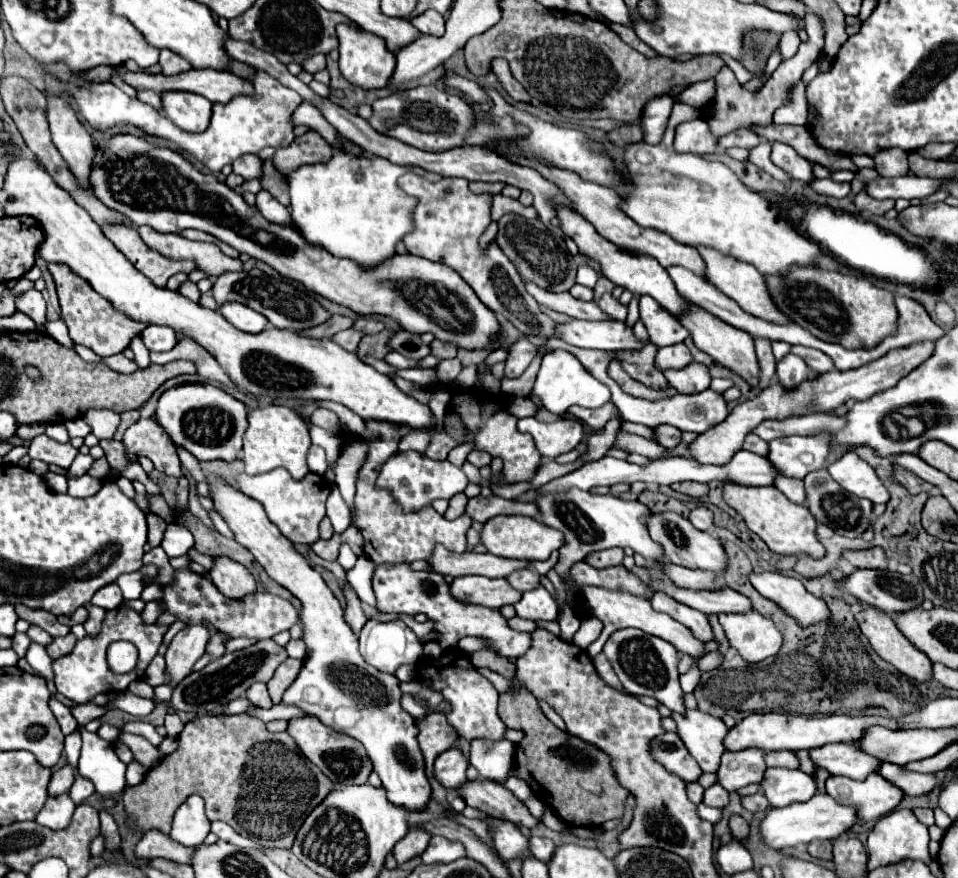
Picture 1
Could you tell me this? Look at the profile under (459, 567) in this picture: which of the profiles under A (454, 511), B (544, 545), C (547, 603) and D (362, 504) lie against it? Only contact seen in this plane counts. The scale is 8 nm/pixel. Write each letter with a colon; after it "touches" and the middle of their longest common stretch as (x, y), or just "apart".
A: apart
B: touches (507, 557)
C: apart
D: touches (447, 549)

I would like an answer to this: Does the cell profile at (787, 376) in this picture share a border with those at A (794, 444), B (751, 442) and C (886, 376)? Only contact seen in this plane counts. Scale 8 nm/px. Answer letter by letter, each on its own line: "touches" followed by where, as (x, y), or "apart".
A: apart
B: apart
C: touches (796, 387)

